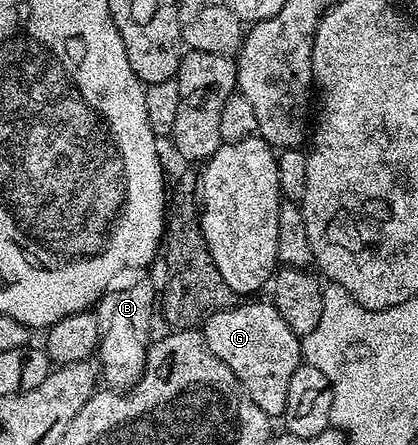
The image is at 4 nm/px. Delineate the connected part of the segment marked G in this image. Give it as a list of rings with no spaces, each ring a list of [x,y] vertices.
[[[253,299],[250,305],[234,304],[228,309],[212,313],[203,326],[207,347],[227,367],[245,389],[248,397],[270,419],[277,419],[287,407],[287,387],[291,387],[291,375],[303,364],[302,338],[287,327],[283,315],[268,300]]]

